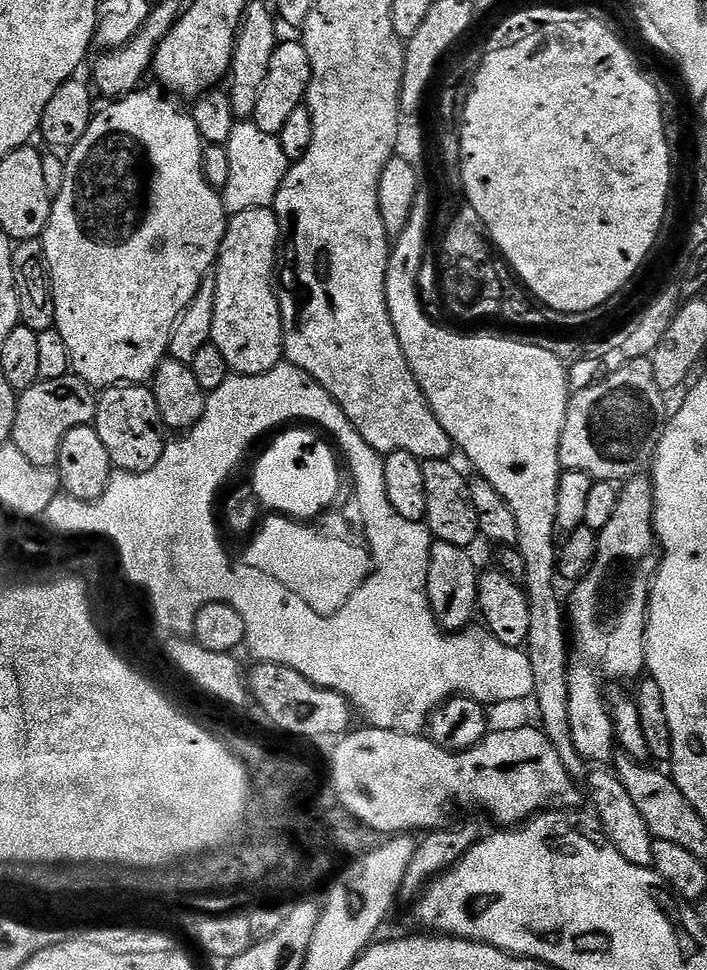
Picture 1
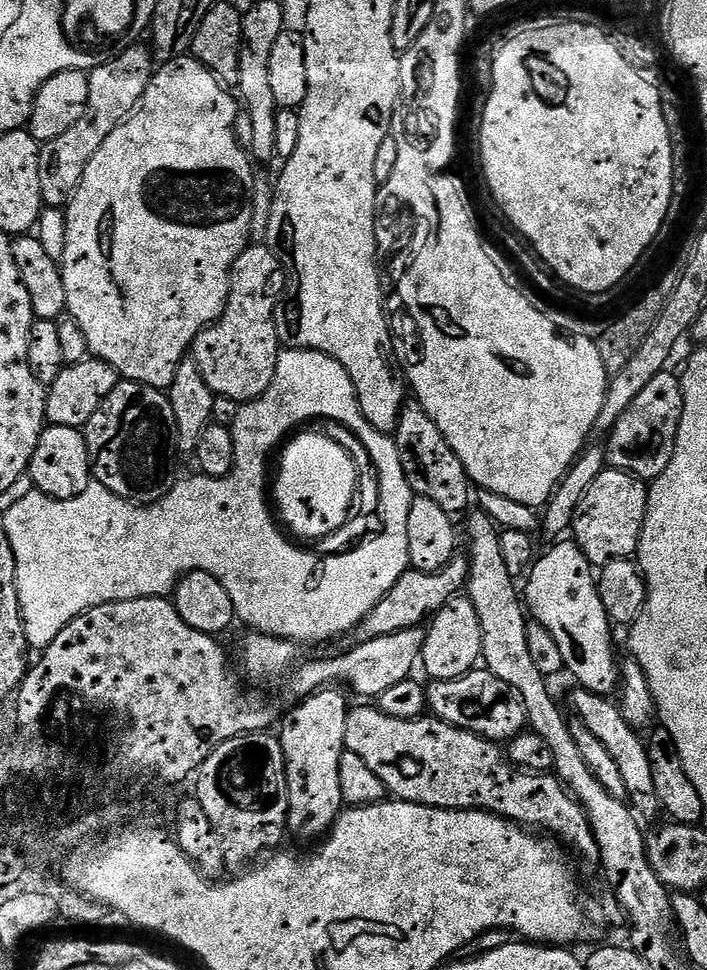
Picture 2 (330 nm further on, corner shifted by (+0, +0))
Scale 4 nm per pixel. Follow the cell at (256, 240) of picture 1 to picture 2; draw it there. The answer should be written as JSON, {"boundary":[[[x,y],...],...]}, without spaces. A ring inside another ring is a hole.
{"boundary":[[[252,244],[232,264],[232,274],[228,282],[228,305],[220,319],[197,336],[190,349],[190,358],[202,370],[202,378],[206,378],[206,386],[210,386],[213,396],[225,396],[231,400],[247,402],[257,400],[274,382],[274,370],[278,366],[278,358],[282,345],[276,333],[278,307],[272,301],[272,287],[276,279],[281,279],[280,260],[264,244]]]}

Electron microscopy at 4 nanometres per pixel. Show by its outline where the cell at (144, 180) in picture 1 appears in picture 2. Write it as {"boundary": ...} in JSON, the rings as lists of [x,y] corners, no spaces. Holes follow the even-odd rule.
{"boundary":[[[191,54],[179,56],[177,60],[161,63],[152,73],[150,86],[138,102],[138,106],[102,142],[98,154],[90,158],[86,174],[72,195],[66,209],[66,250],[58,263],[62,282],[66,282],[66,302],[74,322],[82,326],[86,334],[86,346],[95,359],[114,366],[119,376],[133,380],[151,388],[167,390],[172,387],[178,366],[189,355],[192,343],[197,336],[220,319],[228,305],[228,282],[232,274],[232,264],[249,247],[252,192],[257,177],[252,177],[252,164],[249,153],[241,148],[234,134],[234,122],[238,111],[238,100],[220,79],[201,60]]]}

